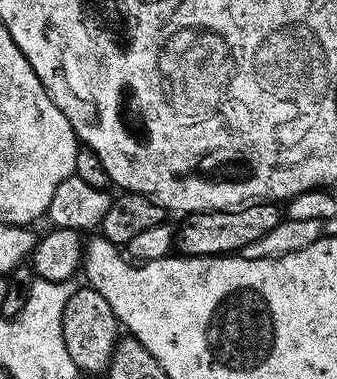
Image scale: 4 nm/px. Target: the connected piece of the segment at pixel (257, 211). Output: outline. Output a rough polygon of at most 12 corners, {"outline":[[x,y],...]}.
{"outline":[[277,203],[190,213],[187,257],[237,255],[283,219]]}

